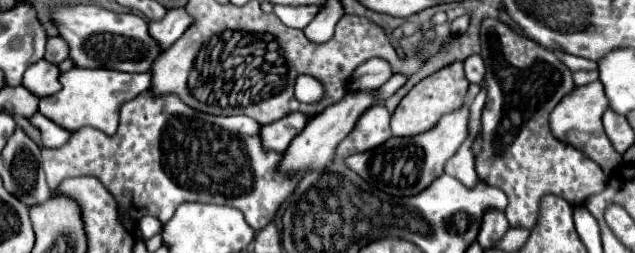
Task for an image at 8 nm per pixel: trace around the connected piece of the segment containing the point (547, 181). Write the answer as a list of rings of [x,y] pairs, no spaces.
[[[484,19],[480,39],[480,55],[486,63],[488,99],[480,129],[484,149],[480,149],[480,157],[476,157],[476,173],[480,181],[506,193],[506,219],[510,227],[532,229],[538,219],[542,195],[560,195],[572,203],[572,207],[584,205],[590,195],[604,191],[606,175],[600,165],[582,151],[558,141],[548,125],[552,109],[574,89],[570,69],[554,51],[526,37],[518,37],[498,19]]]

